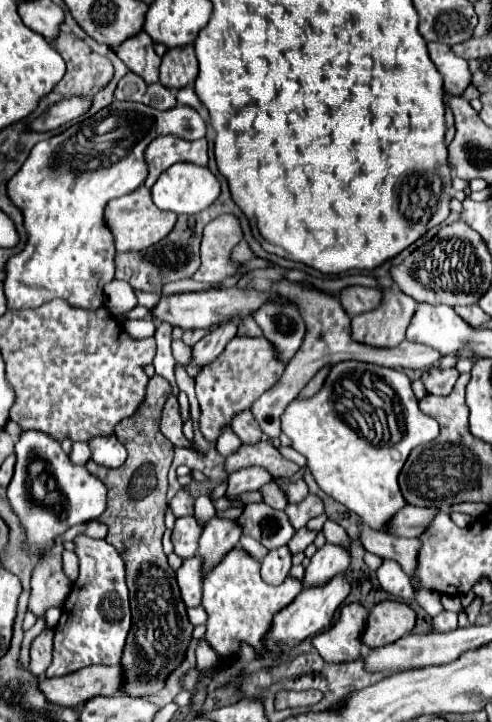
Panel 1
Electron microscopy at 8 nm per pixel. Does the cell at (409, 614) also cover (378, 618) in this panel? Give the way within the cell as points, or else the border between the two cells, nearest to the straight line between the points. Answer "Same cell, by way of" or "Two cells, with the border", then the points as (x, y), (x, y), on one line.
Same cell, by way of (392, 615)

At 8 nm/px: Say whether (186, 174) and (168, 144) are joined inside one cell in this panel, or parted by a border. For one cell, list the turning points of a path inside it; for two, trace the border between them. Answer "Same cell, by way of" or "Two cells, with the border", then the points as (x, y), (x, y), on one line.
Two cells, with the border (151, 190), (153, 185), (159, 180), (159, 177), (167, 169), (170, 169), (171, 165), (188, 162), (188, 164), (208, 166)

